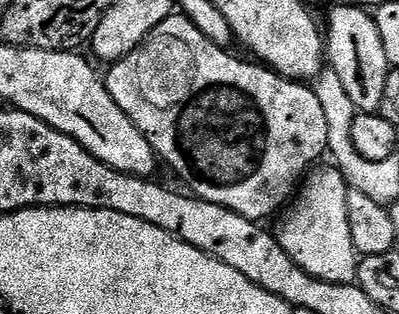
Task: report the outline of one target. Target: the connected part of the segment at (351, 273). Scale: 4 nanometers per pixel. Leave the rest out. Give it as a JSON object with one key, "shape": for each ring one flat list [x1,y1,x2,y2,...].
{"shape":[[334,166,318,168,303,177,297,191,274,221,273,231,281,250,285,250,305,274,334,284,353,284,359,275,360,257,353,246,353,234,349,234,347,180]]}

